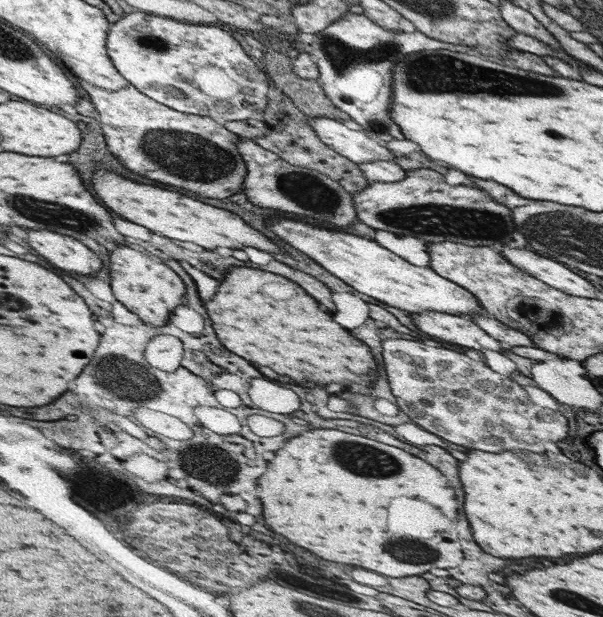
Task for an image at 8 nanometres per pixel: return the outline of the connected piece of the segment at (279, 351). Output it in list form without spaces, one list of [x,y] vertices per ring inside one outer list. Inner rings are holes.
[[[231,267],[225,273],[225,279],[221,281],[215,297],[205,303],[205,309],[209,313],[217,339],[229,351],[235,351],[235,355],[249,359],[251,363],[269,367],[279,375],[287,375],[297,383],[341,383],[345,390],[349,389],[351,383],[359,383],[370,392],[370,387],[376,380],[377,364],[369,346],[349,335],[341,325],[333,321],[329,313],[321,311],[313,297],[309,297],[297,283],[287,281],[281,275],[251,267]]]

